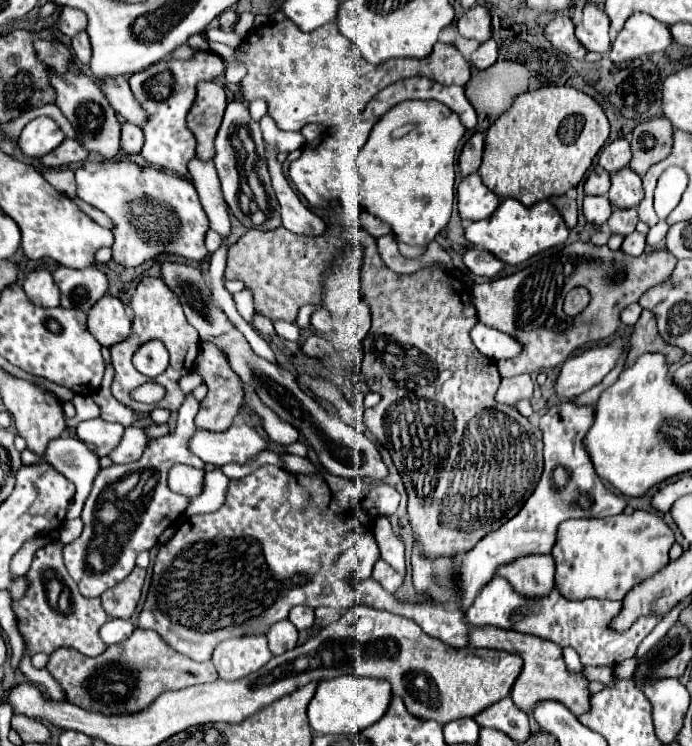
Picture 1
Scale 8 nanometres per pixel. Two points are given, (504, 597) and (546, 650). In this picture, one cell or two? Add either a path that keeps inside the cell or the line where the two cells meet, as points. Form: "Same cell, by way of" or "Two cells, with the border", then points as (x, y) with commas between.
Two cells, with the border (470, 627), (495, 627), (502, 628), (503, 630), (514, 630), (515, 632), (540, 636), (542, 639), (551, 640), (551, 642), (562, 647)

